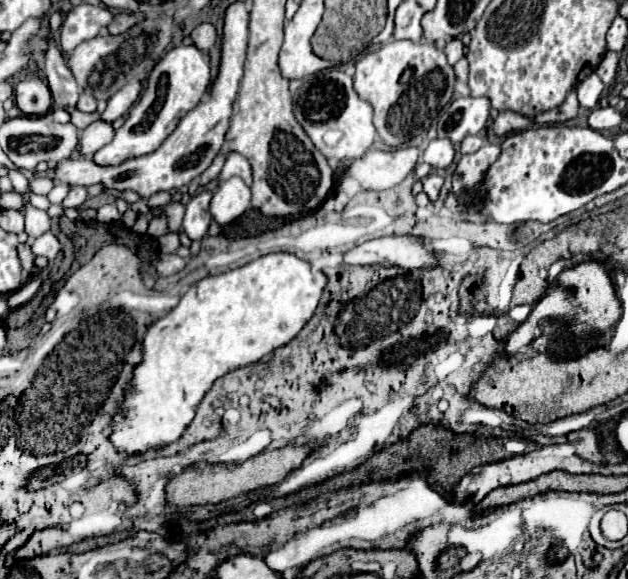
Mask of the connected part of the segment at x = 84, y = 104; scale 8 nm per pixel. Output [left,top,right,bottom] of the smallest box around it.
[76,92,96,112]

